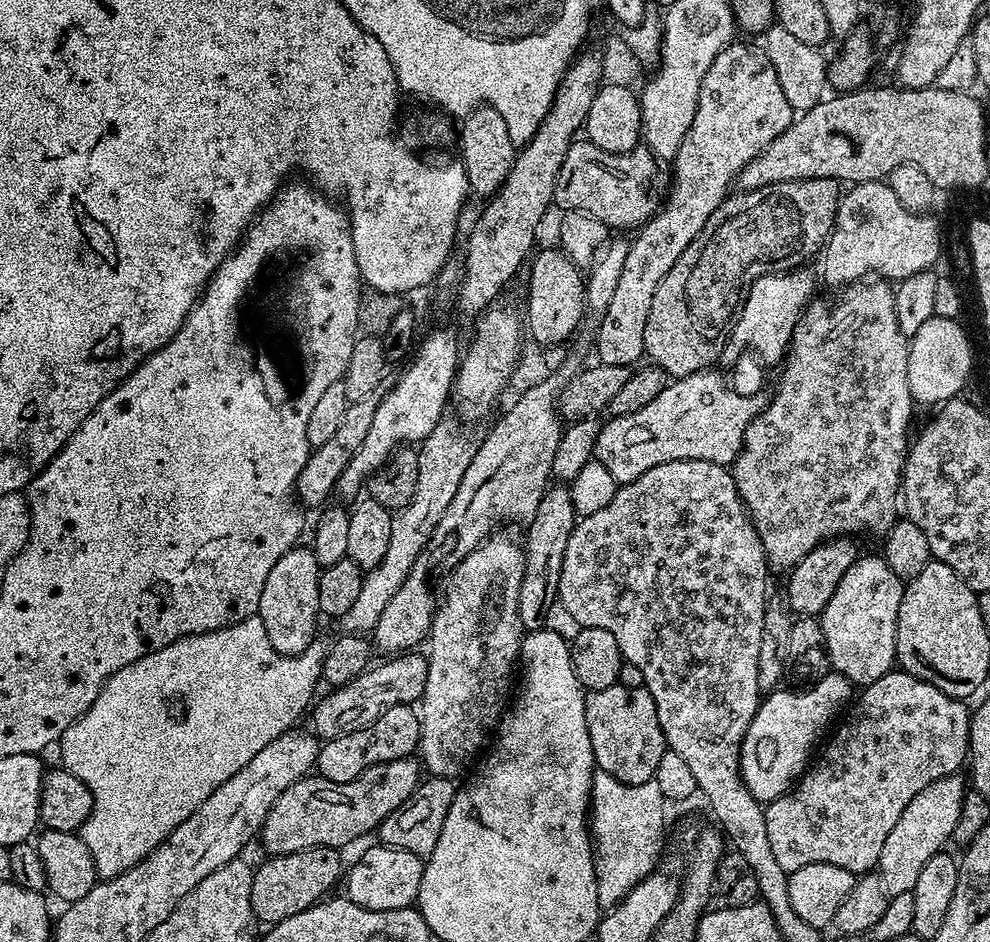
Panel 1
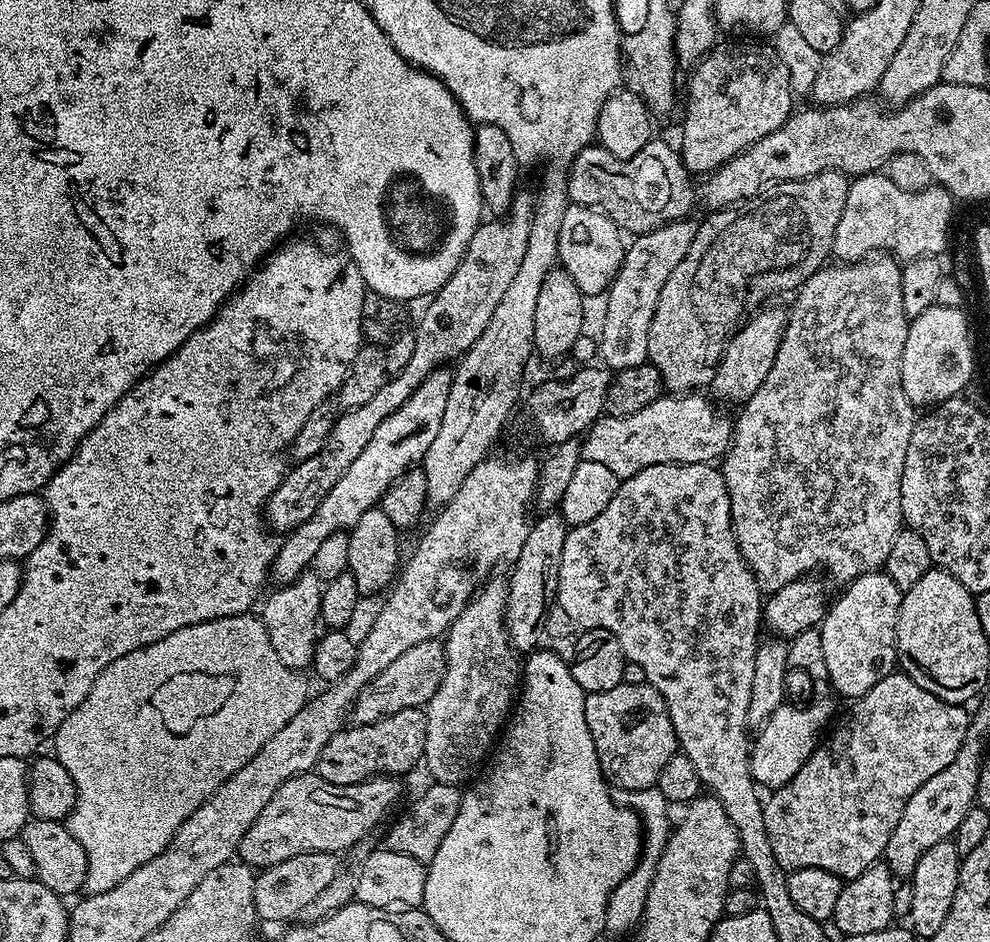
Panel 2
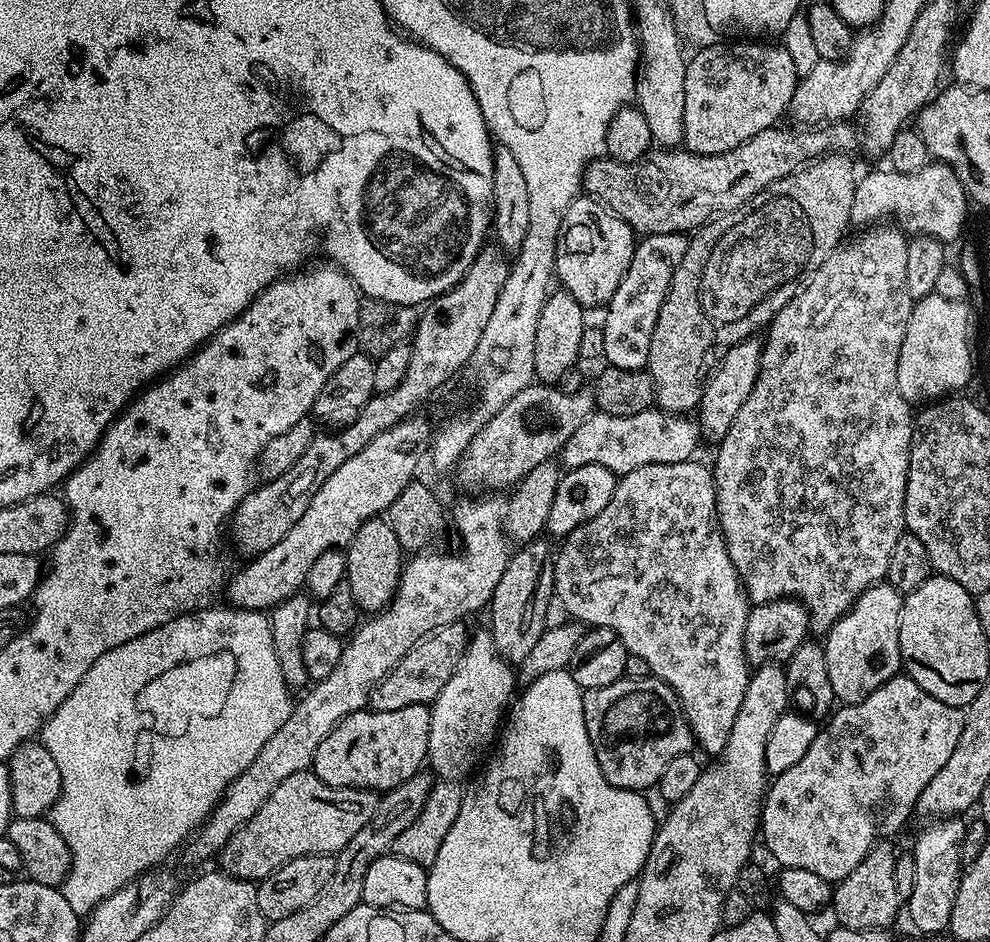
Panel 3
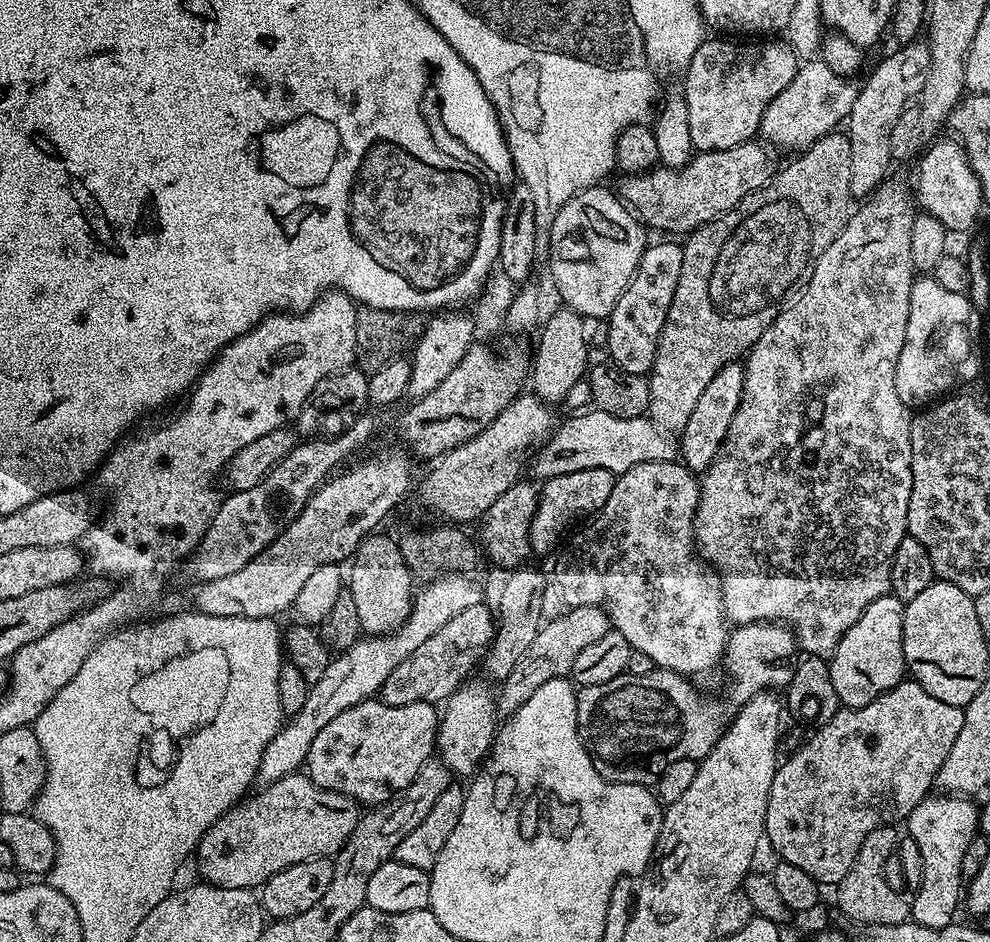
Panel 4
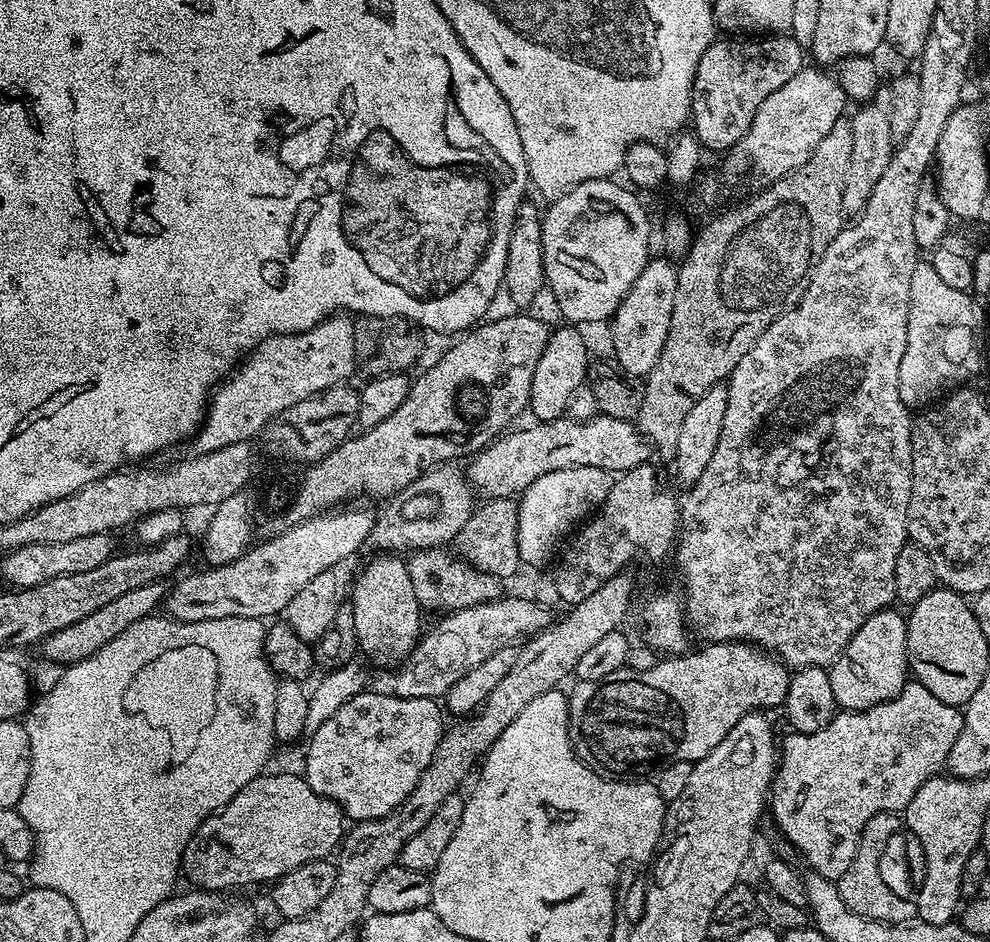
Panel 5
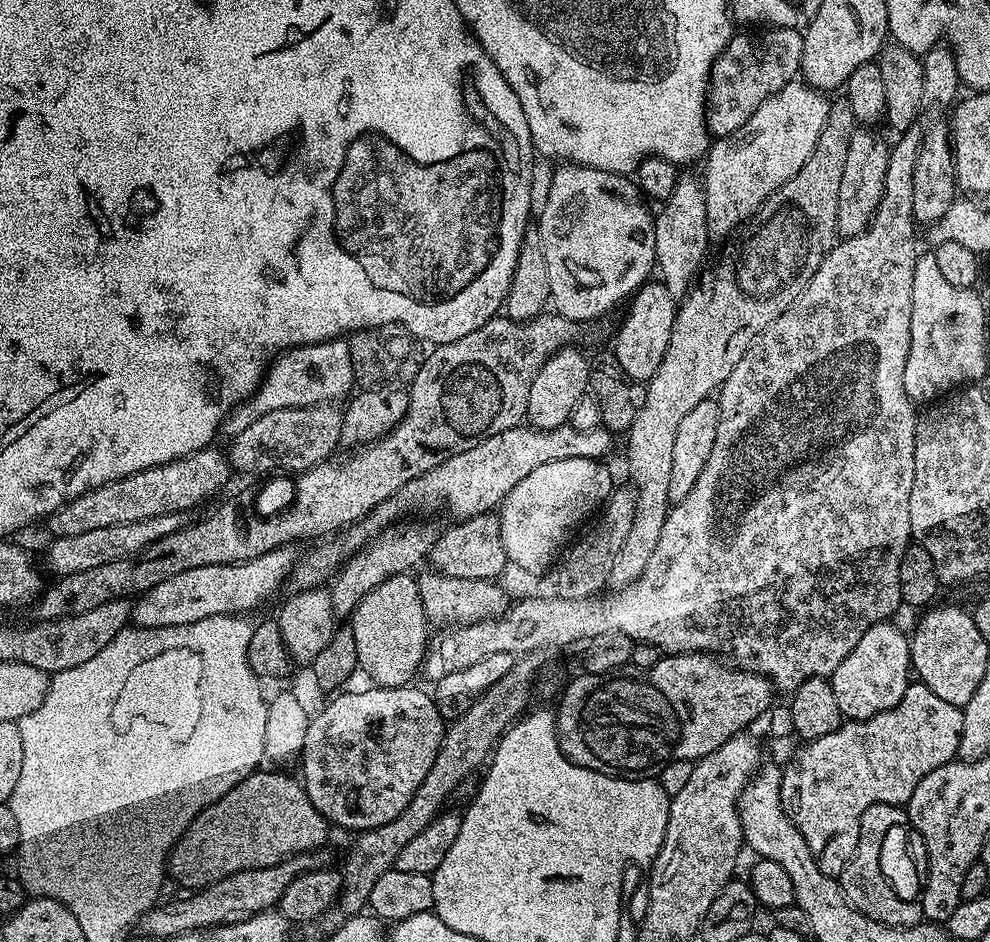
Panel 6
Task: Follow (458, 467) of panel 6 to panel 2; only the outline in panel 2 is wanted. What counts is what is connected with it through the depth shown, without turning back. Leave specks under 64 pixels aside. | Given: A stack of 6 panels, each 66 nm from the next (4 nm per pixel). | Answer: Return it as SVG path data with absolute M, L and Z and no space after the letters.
M661 394L646 410L638 410L638 414L629 416L609 416L607 414L595 420L592 427L582 437L582 456L590 462L598 462L621 478L638 474L638 470L646 470L646 466L659 464L710 464L719 461L728 447L732 445L731 419L716 413L717 405L704 397L704 394Z

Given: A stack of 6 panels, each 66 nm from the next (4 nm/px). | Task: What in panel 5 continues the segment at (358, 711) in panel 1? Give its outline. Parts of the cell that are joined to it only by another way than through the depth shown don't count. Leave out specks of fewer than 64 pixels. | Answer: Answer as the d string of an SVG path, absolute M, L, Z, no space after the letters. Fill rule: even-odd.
M508 596L498 600L488 600L485 604L475 604L457 612L447 613L432 629L425 631L416 641L416 647L404 657L395 669L391 691L402 698L444 698L448 688L458 682L474 666L486 662L490 654L503 648L512 648L521 642L537 636L554 616L549 609L535 600L524 596ZM517 643L517 644L516 644ZM401 667L401 668L400 668ZM400 668L400 669L399 669Z

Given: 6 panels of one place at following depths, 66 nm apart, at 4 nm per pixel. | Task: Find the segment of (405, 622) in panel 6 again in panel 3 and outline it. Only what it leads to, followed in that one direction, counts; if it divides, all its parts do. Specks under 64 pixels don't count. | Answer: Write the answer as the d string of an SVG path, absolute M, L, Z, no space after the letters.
M387 519L366 521L346 546L346 559L346 583L354 594L356 605L368 614L375 614L387 608L400 585L400 573L406 563L405 553Z

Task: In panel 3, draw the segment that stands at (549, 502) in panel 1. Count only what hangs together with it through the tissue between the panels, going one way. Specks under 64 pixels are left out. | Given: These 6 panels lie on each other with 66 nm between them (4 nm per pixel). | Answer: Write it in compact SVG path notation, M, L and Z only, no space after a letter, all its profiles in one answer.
M537 538L523 545L508 557L506 570L492 595L490 613L492 641L498 654L509 664L518 666L534 650L538 638L542 638L546 627L546 606L551 602L556 583L554 582L554 548L544 538Z

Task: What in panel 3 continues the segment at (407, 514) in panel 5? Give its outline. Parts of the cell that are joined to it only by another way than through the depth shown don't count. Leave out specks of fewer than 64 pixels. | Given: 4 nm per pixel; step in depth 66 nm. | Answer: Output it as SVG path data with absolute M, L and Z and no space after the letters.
M533 382L529 388L514 394L514 398L510 398L510 402L506 402L506 406L502 406L502 410L490 418L490 422L480 427L470 446L466 446L461 454L454 469L454 477L462 487L469 488L472 494L496 494L499 488L511 489L522 478L526 478L534 466L542 466L542 462L553 459L566 446L570 434L574 434L574 430L578 430L578 426L582 426L582 422L586 422L586 418L590 418L595 411L596 394L591 387L580 388L577 392L563 392L560 386Z

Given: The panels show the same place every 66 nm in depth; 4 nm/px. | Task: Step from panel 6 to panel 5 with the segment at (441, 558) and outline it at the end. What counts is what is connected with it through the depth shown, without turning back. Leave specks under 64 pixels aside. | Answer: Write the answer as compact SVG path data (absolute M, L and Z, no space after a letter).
M507 496L484 500L481 505L473 507L470 518L466 518L466 526L456 535L454 548L460 559L504 582L522 568L518 554L518 503Z

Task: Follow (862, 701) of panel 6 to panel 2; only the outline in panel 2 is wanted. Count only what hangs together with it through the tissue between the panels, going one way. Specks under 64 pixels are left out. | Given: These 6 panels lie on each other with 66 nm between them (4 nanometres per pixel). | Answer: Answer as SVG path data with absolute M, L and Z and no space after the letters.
M867 572L853 580L843 589L840 597L831 601L830 607L825 611L823 620L818 627L822 634L822 654L826 657L827 683L840 696L849 696L849 701L855 702L865 696L882 678L897 671L896 658L896 623L900 609L900 587L892 581L887 572Z

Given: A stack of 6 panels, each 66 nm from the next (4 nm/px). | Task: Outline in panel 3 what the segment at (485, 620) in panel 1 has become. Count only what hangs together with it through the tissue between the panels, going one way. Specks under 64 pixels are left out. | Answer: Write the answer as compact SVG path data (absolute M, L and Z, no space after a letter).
M473 631L450 682L442 686L438 698L430 705L432 717L427 763L430 768L432 764L431 771L439 779L463 781L464 775L485 759L484 751L491 744L493 747L517 688L517 673L513 665L498 654L491 631Z

